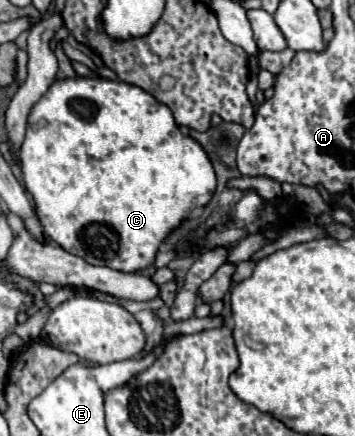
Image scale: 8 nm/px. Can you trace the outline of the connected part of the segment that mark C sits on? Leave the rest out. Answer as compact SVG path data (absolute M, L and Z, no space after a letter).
M78 76L78 78L68 78L68 80L56 80L50 86L50 90L34 104L34 108L30 112L26 138L24 138L22 150L20 150L20 160L22 160L24 186L34 200L36 214L38 214L38 220L40 220L44 232L56 244L60 244L66 252L82 256L90 264L110 266L120 272L138 272L138 270L146 270L148 266L152 266L160 244L166 240L166 236L170 236L172 228L180 226L188 218L188 214L192 212L192 206L206 206L216 190L216 176L214 176L214 168L212 168L208 154L200 148L200 144L192 136L186 136L180 132L178 124L172 118L170 108L160 104L148 92L144 92L142 88L136 88L134 84L106 80L106 78Z

